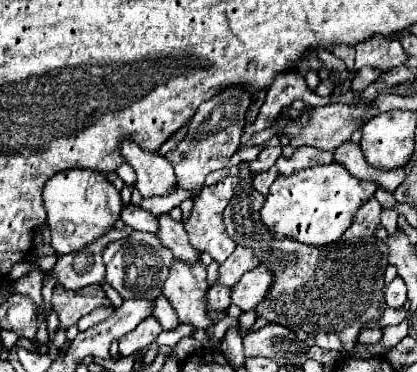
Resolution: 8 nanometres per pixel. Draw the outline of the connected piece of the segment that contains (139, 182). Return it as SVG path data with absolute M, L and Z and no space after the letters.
M122 142L120 154L124 162L128 162L134 172L136 172L136 190L144 196L166 196L174 190L176 186L176 176L170 166L170 162L156 154L156 152L146 152L138 148L136 142Z

